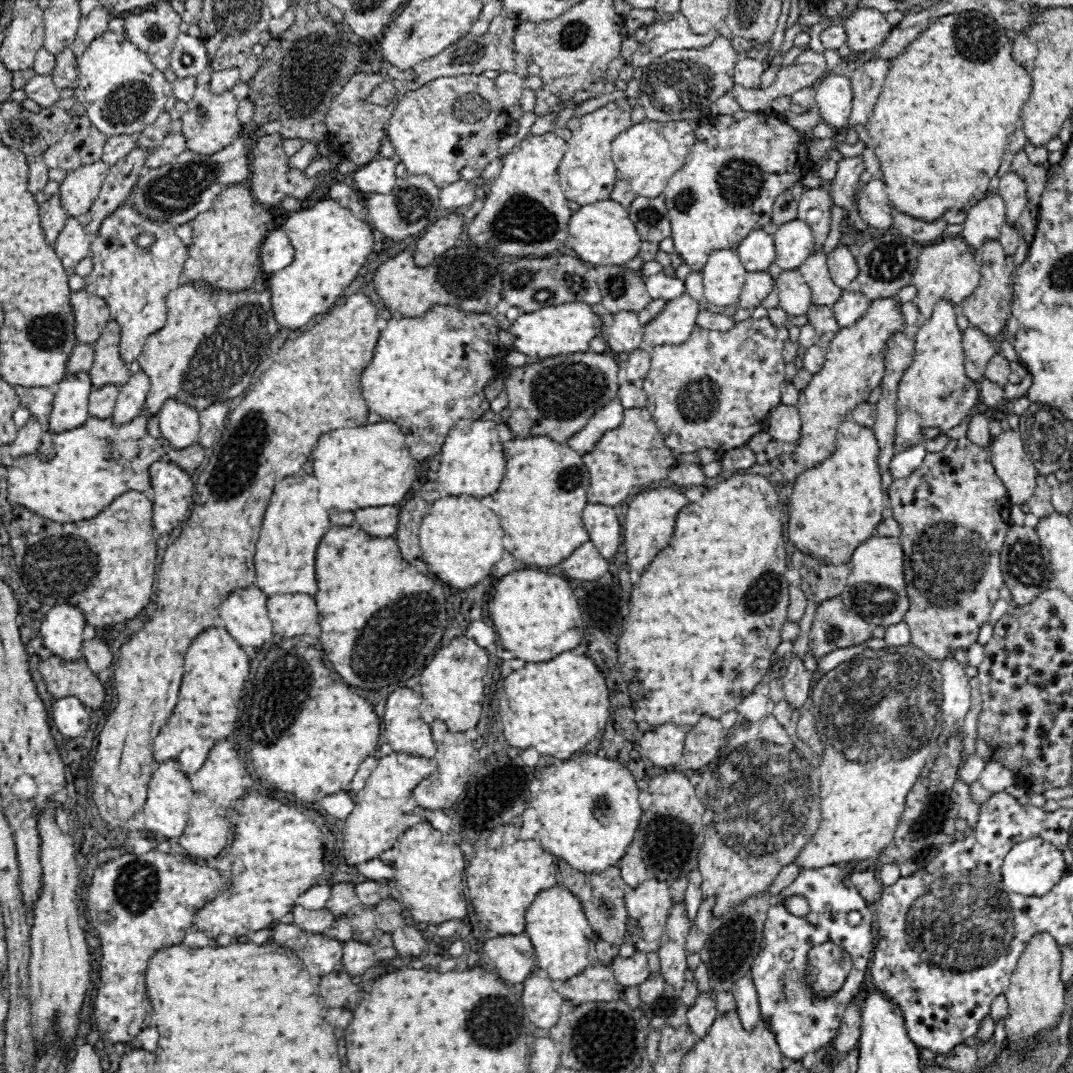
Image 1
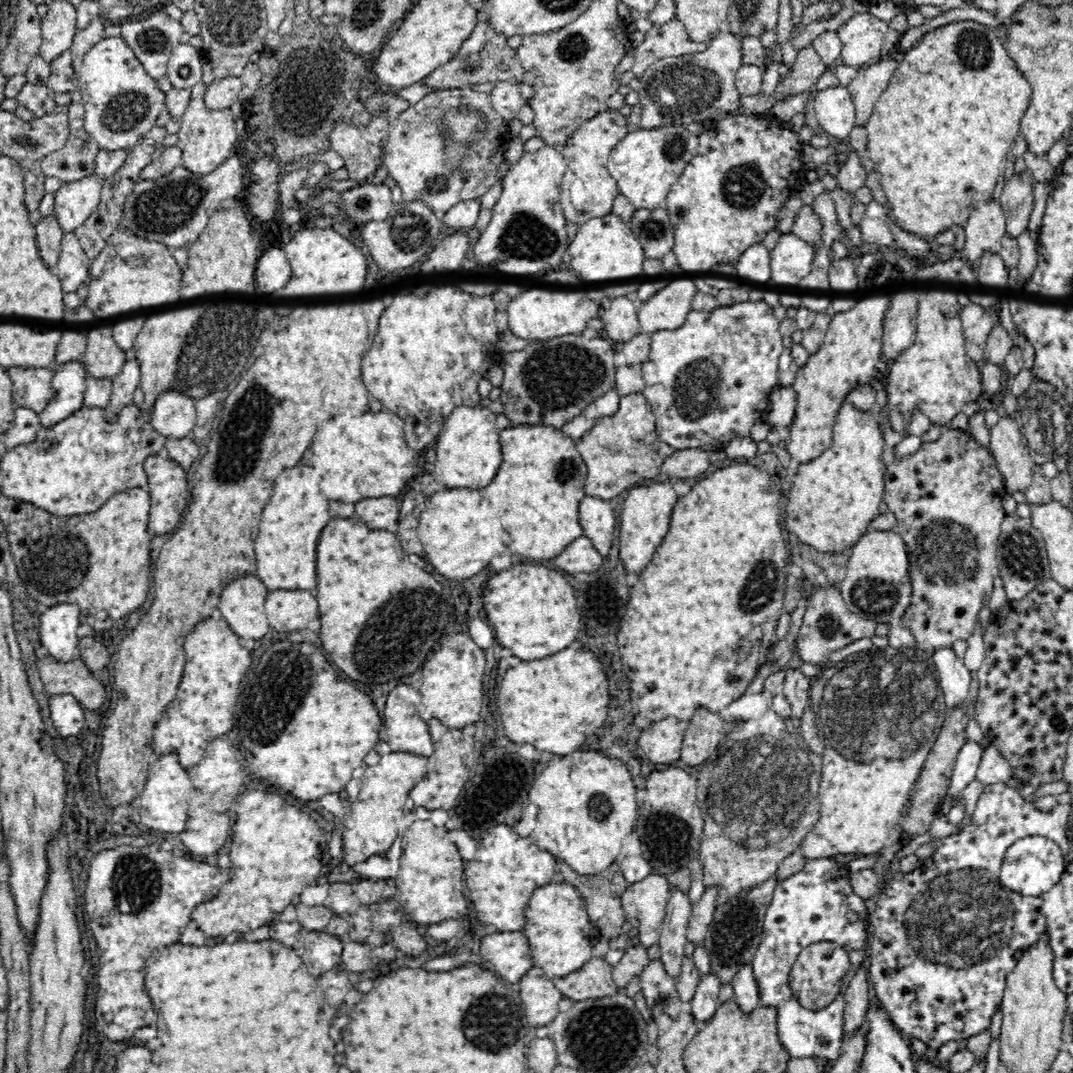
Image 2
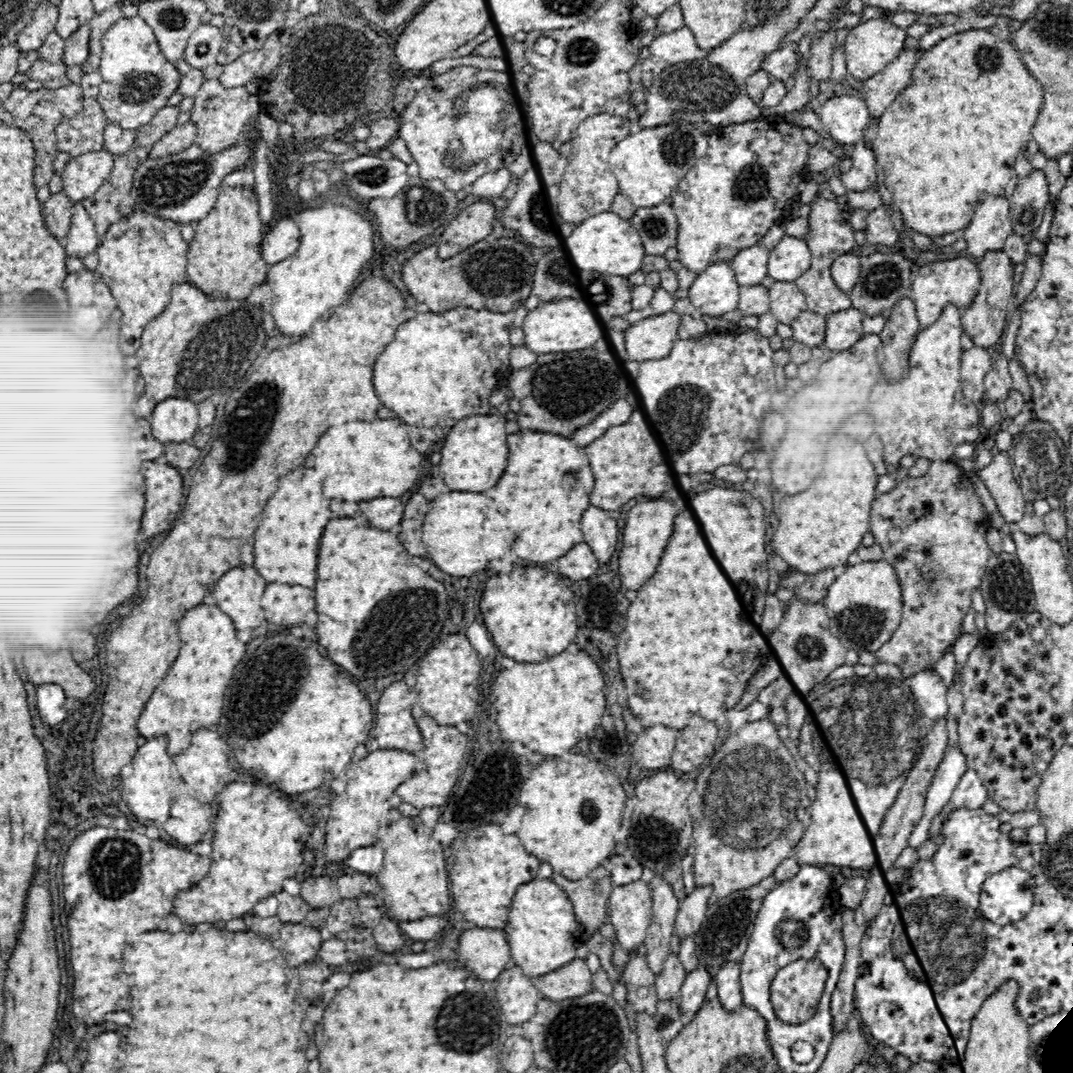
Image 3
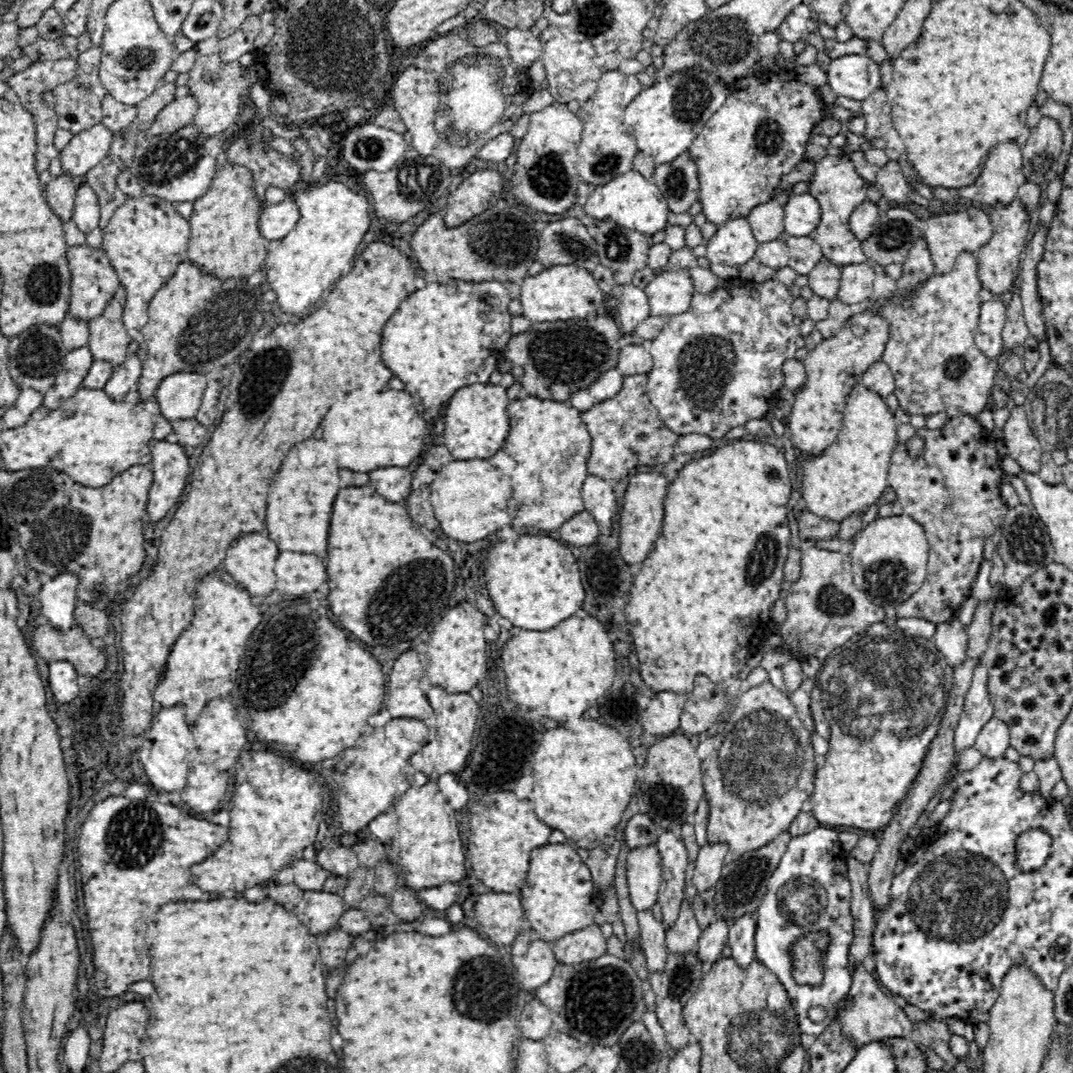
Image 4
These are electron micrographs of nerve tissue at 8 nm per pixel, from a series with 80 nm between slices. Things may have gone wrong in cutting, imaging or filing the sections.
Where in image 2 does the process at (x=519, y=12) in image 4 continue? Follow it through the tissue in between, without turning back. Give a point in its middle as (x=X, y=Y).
(x=495, y=62)

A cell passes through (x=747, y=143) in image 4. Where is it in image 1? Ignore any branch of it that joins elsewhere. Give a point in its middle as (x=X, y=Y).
(x=741, y=163)

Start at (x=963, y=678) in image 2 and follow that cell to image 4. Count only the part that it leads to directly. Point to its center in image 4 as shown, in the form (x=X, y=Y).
(x=951, y=640)

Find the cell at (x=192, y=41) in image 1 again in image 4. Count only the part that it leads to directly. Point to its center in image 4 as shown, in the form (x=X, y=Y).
(x=202, y=22)

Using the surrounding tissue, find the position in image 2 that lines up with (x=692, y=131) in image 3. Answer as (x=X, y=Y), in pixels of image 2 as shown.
(x=685, y=127)

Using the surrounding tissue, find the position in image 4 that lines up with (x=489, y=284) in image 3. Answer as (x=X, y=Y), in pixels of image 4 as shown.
(x=490, y=253)

